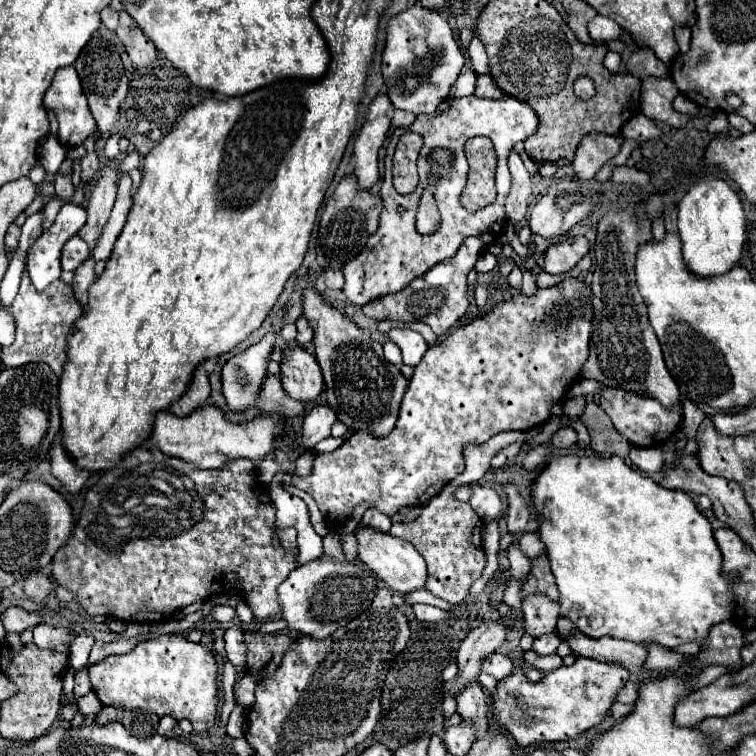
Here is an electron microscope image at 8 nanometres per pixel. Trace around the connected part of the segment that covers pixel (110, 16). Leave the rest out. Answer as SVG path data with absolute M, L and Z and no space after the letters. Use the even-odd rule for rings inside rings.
M104 8L102 10L102 24L108 28L108 30L114 30L118 26L118 12L114 8Z

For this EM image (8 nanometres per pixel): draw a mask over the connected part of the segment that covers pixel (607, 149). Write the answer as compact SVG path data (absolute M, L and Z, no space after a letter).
M584 136L584 140L578 144L578 152L576 152L576 158L572 162L576 176L582 180L592 180L596 176L596 172L608 160L612 160L618 152L620 152L620 140L618 138L588 140L588 136Z

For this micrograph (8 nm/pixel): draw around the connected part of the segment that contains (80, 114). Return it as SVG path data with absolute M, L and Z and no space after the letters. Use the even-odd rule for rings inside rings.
M64 66L56 72L52 86L44 94L44 108L54 112L58 120L58 140L64 146L80 146L94 134L96 122L88 110L74 66Z

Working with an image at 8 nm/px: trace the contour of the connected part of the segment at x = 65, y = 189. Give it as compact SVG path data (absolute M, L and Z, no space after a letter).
M56 172L54 176L54 186L56 186L56 194L60 200L68 200L72 194L74 194L74 186L72 186L72 178L62 174L62 172Z

